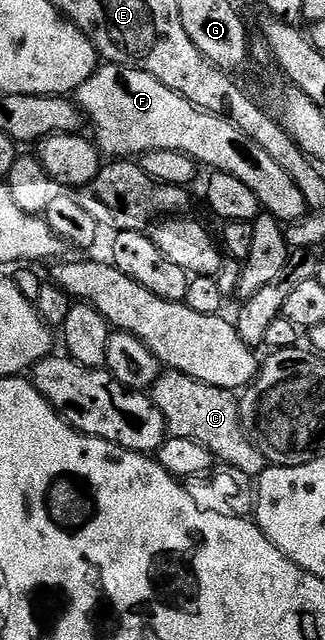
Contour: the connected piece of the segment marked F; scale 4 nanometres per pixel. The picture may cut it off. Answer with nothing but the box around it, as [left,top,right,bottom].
[74,64,306,223]

